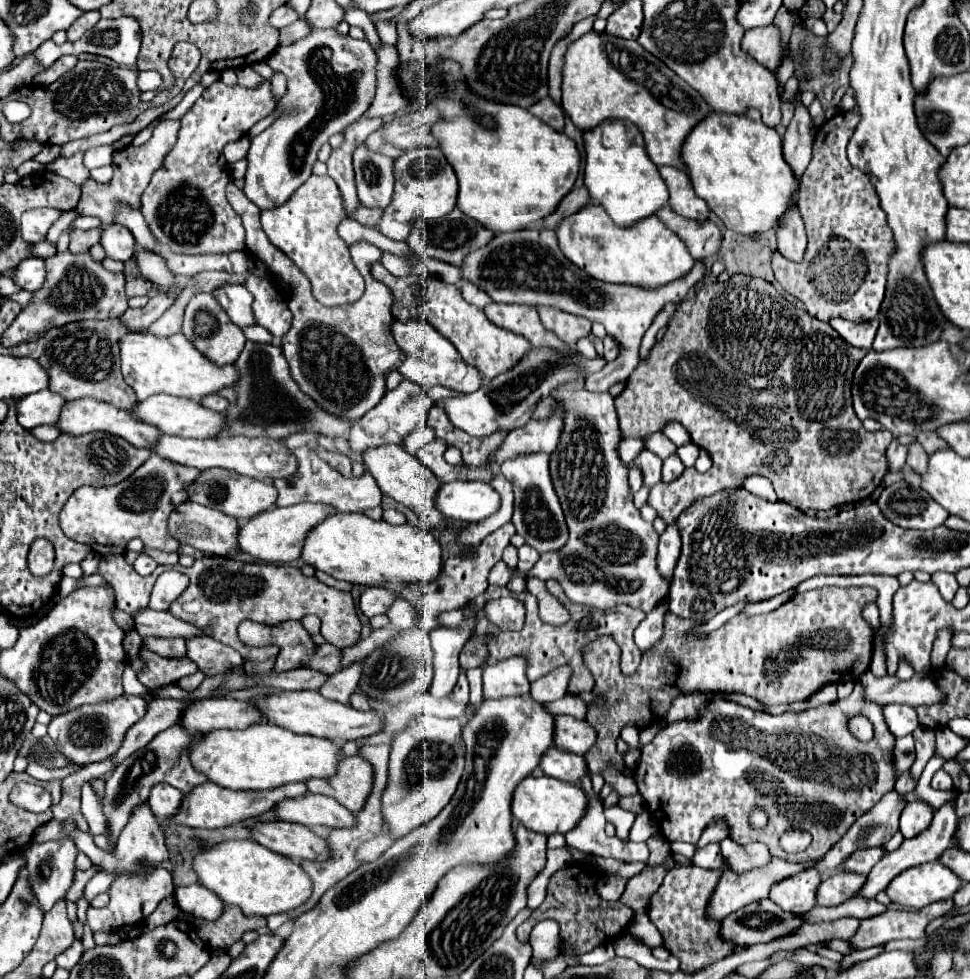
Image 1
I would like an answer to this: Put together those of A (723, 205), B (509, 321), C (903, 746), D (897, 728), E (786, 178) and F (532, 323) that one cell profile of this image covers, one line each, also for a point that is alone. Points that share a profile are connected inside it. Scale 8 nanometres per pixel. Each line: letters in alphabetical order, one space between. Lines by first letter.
A E
B F
C
D

